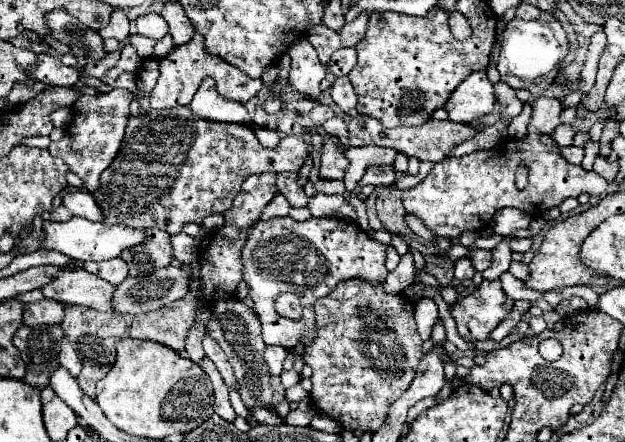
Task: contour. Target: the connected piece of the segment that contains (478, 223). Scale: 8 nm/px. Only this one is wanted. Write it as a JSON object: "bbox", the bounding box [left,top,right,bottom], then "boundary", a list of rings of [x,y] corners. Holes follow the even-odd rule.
{"bbox":[403,97,609,239],"boundary":[[[539,97],[531,103],[533,117],[529,121],[529,135],[521,141],[507,139],[491,149],[475,151],[463,157],[451,157],[443,163],[435,163],[429,175],[415,187],[403,193],[405,211],[423,219],[425,227],[437,237],[457,239],[463,231],[481,231],[503,207],[515,207],[531,217],[545,213],[549,207],[559,205],[567,197],[579,197],[587,193],[601,197],[609,189],[609,181],[595,171],[585,171],[581,165],[567,163],[557,151],[547,149],[539,141],[539,133],[551,133],[559,125],[561,101]],[[519,167],[527,167],[529,183],[525,189],[517,189],[515,173]]]}

